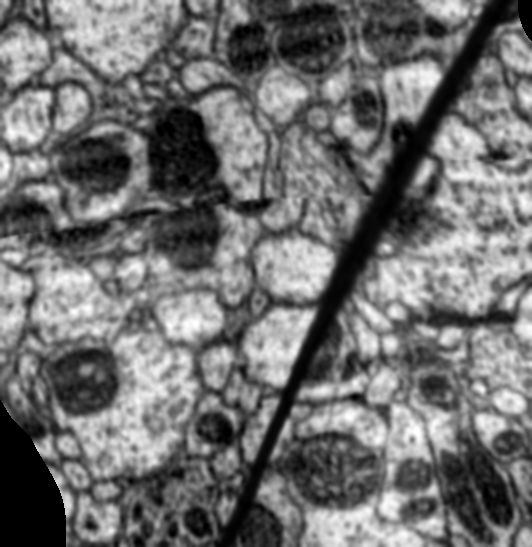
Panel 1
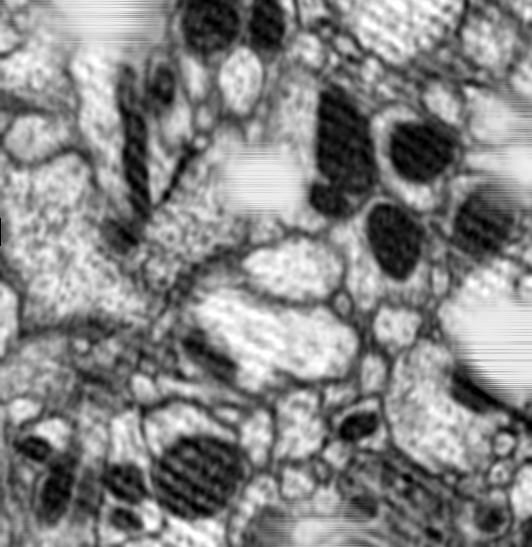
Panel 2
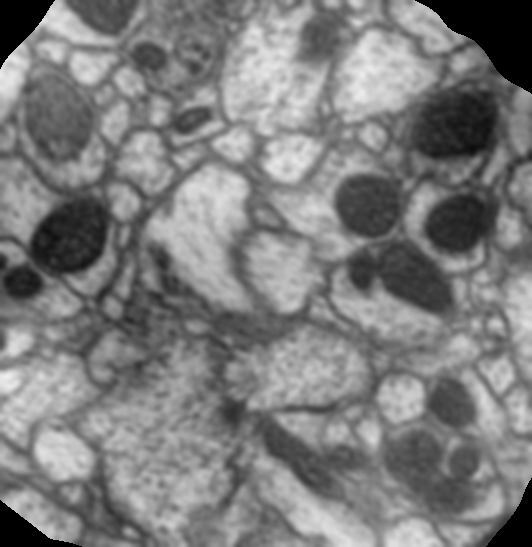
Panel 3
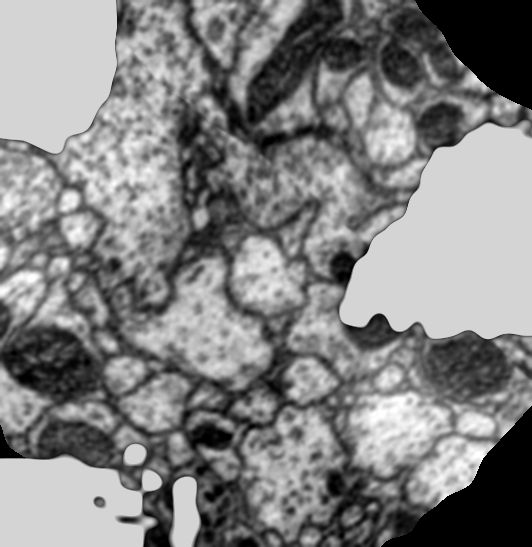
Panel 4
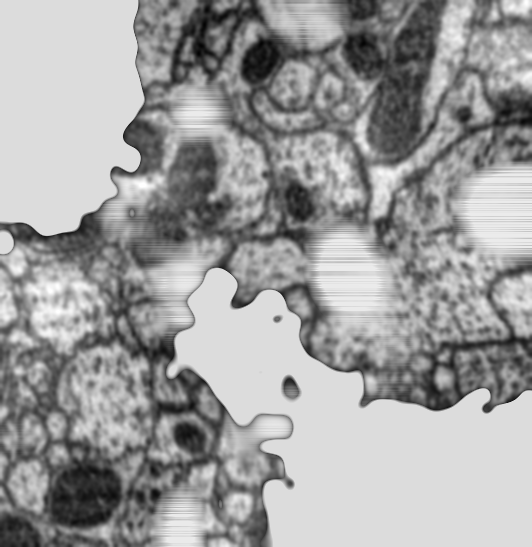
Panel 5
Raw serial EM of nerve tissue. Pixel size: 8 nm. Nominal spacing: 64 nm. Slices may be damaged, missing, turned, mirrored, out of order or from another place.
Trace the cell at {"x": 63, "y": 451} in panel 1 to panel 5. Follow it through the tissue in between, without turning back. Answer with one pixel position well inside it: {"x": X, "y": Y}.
{"x": 57, "y": 424}

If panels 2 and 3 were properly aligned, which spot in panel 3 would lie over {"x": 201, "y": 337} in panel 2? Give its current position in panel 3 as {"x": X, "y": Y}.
{"x": 183, "y": 284}

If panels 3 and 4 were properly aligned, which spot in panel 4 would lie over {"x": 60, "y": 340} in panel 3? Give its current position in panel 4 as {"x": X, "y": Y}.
{"x": 30, "y": 243}

